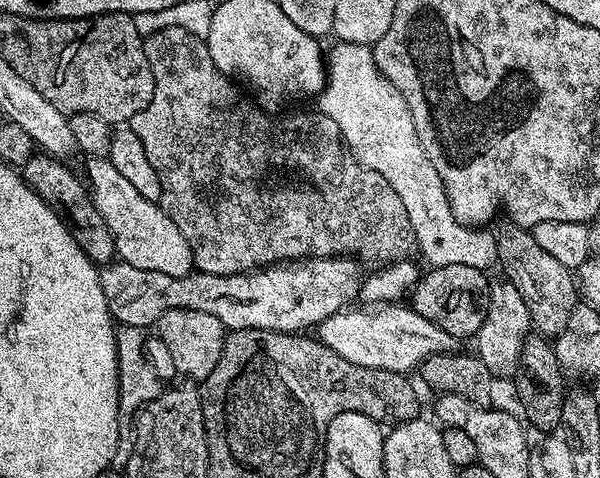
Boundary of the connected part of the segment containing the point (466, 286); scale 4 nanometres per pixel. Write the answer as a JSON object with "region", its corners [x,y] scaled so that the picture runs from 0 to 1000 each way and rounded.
{"region":[[[790,556],[715,559],[702,575],[683,613],[683,640],[703,665],[737,682],[743,699],[760,705],[762,713],[792,705],[813,655],[813,607],[817,586],[808,571]]]}

